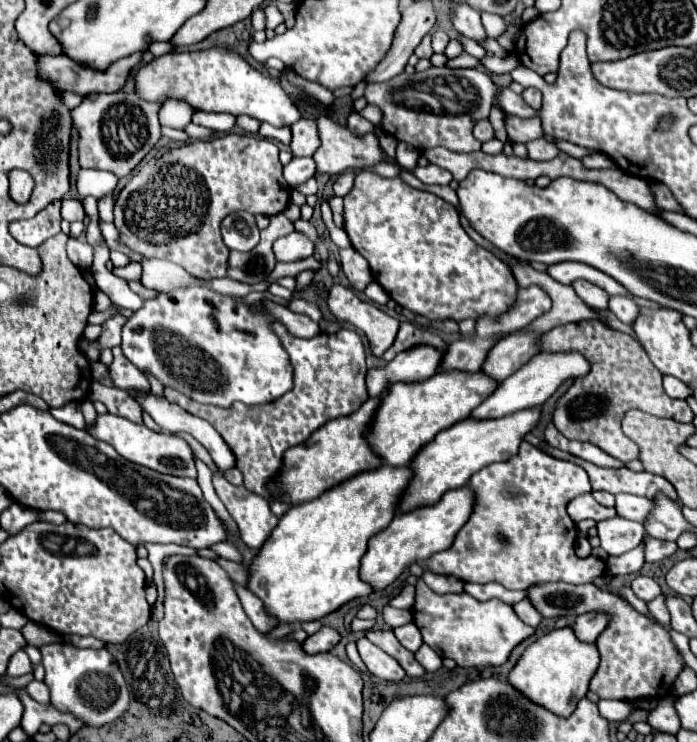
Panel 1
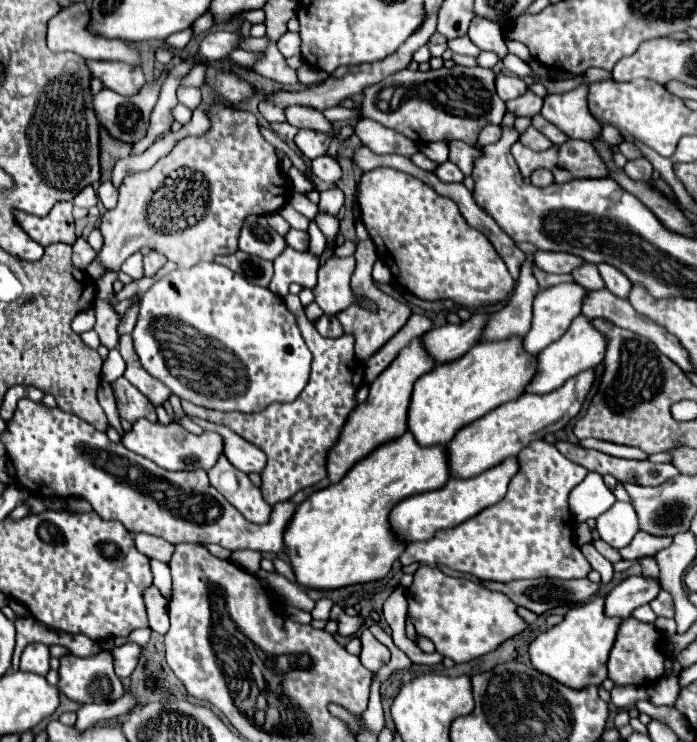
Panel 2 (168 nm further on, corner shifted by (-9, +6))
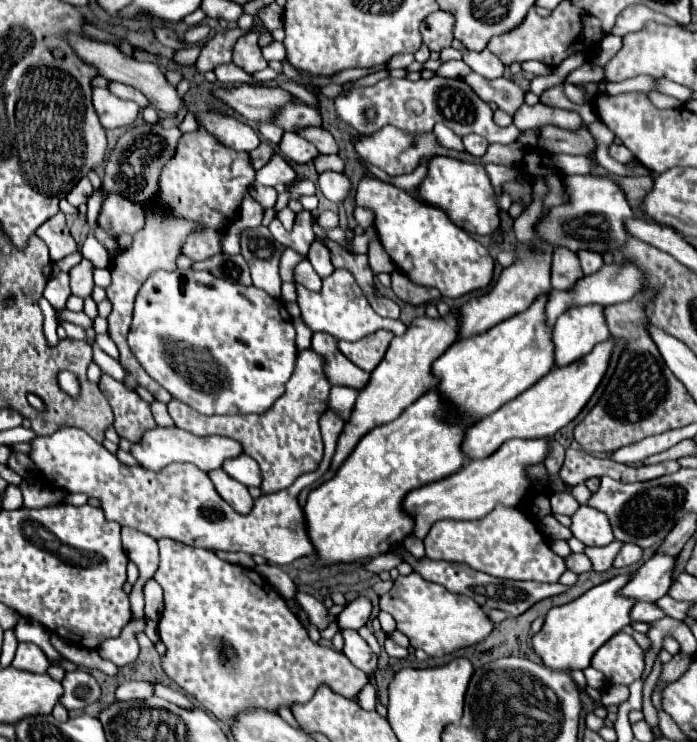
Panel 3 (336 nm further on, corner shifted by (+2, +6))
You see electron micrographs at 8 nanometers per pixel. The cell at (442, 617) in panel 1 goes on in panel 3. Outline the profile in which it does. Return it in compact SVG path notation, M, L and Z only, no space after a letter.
M416 572L398 576L392 590L380 598L380 608L392 614L396 628L410 638L412 648L420 648L432 658L452 654L464 646L472 646L494 630L492 620L488 618L486 610L476 604L476 600L470 596L456 596L442 584L428 582Z

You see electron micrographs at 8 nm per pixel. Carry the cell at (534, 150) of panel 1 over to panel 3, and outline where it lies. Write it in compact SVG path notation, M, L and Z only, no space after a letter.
M432 76L428 80L418 82L412 82L408 78L384 78L374 86L350 88L346 94L336 96L334 106L338 120L350 124L360 134L372 134L386 124L396 126L408 134L432 132L434 124L438 122L446 124L458 136L474 132L484 136L490 144L498 142L504 146L516 142L522 134L522 130L518 130L514 124L505 128L496 126L492 120L490 106L484 100L480 100L480 96L476 96L476 92L472 92L468 84L464 84L464 80L460 78Z

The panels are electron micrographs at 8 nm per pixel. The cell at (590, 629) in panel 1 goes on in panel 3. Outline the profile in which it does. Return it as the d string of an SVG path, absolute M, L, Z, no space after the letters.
M654 554L630 576L628 584L620 588L620 596L628 596L632 600L646 600L646 602L660 600L672 584L672 568L674 568L674 560L670 556Z

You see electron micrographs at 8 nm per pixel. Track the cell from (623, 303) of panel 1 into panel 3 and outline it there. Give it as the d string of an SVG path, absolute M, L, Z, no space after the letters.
M582 250L582 252L578 252L578 258L580 258L580 264L582 264L582 270L584 270L584 274L598 272L598 270L604 266L604 260L602 260L602 256L600 256L600 254L596 254L596 252Z

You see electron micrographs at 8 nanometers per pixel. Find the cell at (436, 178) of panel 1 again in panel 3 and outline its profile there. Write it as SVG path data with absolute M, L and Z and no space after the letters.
M434 156L428 166L428 176L420 182L418 198L426 204L440 206L454 224L474 234L492 234L500 224L494 190L484 172L484 166L480 164L468 164L448 156Z

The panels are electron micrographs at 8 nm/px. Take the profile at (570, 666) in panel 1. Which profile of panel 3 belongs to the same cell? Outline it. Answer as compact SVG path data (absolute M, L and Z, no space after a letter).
M614 576L608 582L602 582L600 586L588 590L574 602L556 606L546 614L542 630L532 636L532 648L542 658L542 664L546 668L556 672L574 672L586 670L590 666L590 660L596 650L630 622L630 608L634 600L618 594L618 590L628 582L628 578L630 576Z

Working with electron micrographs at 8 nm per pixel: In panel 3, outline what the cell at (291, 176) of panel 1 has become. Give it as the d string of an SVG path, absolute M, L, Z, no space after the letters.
M322 172L318 174L316 184L324 192L324 196L332 202L340 202L350 190L350 180L340 172Z

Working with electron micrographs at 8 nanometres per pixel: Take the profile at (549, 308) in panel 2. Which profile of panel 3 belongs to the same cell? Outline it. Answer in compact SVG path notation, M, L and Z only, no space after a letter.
M604 264L596 274L580 278L572 288L568 288L564 292L560 292L560 290L550 290L548 292L548 300L546 300L546 308L544 308L546 324L548 324L548 328L554 328L556 318L560 314L564 314L568 308L572 308L574 304L600 304L600 306L608 306L608 304L626 302L626 300L634 298L634 294L640 290L640 284L642 284L642 276L640 276L638 268L634 268L634 266L620 268L620 266Z

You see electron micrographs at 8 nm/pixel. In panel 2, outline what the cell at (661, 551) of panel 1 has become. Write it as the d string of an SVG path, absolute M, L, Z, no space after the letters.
M637 532L635 538L631 540L631 544L621 548L619 554L623 560L637 560L641 556L655 556L655 552L667 548L669 544L671 544L669 536L657 538L657 536L647 536L645 532Z

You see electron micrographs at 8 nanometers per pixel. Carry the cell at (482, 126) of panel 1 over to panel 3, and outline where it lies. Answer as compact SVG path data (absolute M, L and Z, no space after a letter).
M468 134L462 138L462 142L464 142L464 150L472 156L484 156L484 152L488 148L488 142L478 134Z

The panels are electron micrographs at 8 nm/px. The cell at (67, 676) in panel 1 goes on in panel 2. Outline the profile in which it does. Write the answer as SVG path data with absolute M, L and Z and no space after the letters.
M105 650L91 658L63 656L59 676L59 690L79 704L113 702L125 694L119 676L111 668L111 656Z

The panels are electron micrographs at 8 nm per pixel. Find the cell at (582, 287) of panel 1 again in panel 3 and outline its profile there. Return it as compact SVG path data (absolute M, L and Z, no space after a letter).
M554 248L552 256L552 288L568 290L584 276L580 260L568 248Z

